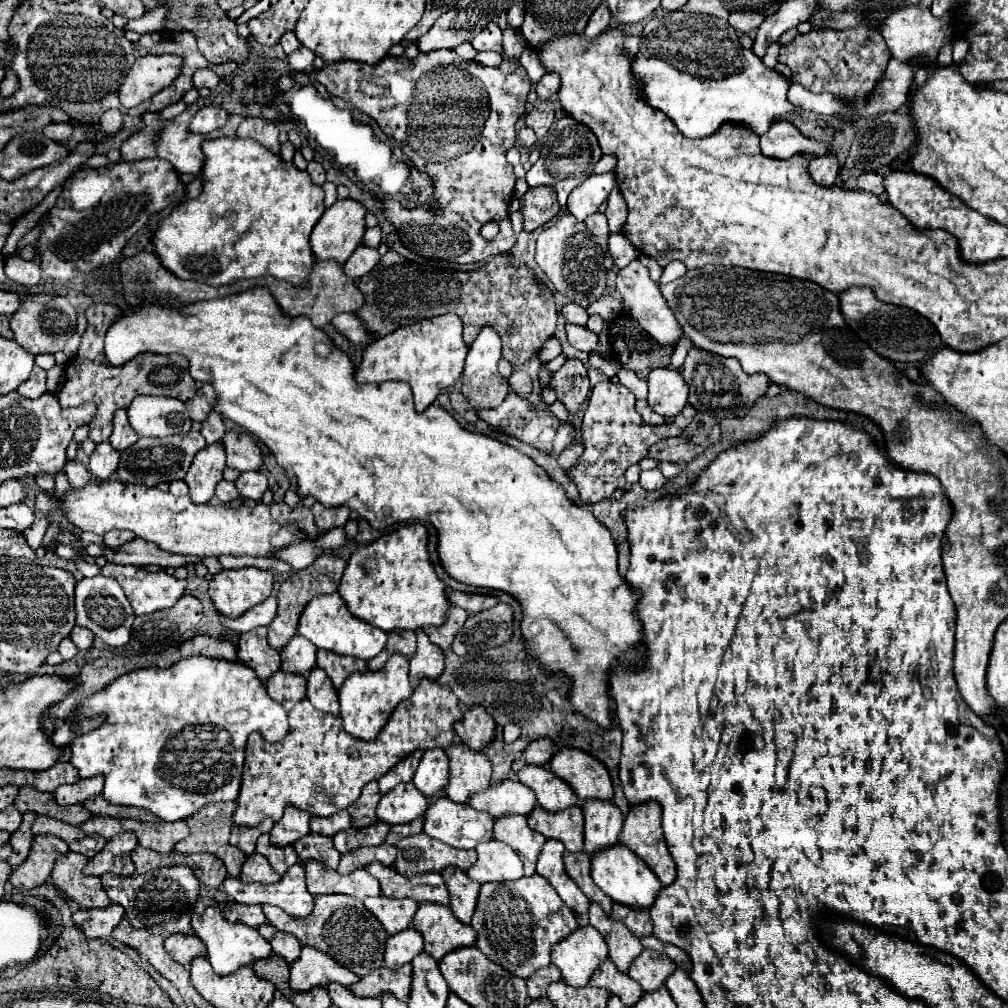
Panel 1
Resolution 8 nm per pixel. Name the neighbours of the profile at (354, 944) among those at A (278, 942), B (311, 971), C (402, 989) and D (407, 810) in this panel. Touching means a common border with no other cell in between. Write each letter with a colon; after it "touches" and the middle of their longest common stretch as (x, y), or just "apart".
A: touches (285, 931)
B: touches (333, 958)
C: touches (371, 970)
D: apart

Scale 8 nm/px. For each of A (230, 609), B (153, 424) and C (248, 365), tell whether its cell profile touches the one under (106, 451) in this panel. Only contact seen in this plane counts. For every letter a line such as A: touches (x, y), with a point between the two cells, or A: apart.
A: apart
B: apart
C: apart

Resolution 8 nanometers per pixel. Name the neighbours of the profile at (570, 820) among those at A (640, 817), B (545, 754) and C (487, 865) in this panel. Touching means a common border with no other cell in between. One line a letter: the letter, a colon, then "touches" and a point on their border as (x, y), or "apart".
A: apart
B: apart
C: apart

